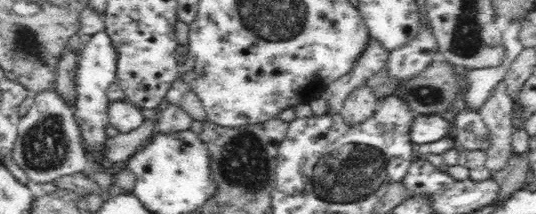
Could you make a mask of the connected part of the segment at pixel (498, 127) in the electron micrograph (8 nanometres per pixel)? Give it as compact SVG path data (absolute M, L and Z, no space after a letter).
M501 81L489 100L477 112L487 126L491 145L485 150L485 167L501 171L513 155L511 139L514 135L512 120L515 103L507 96L505 81Z

